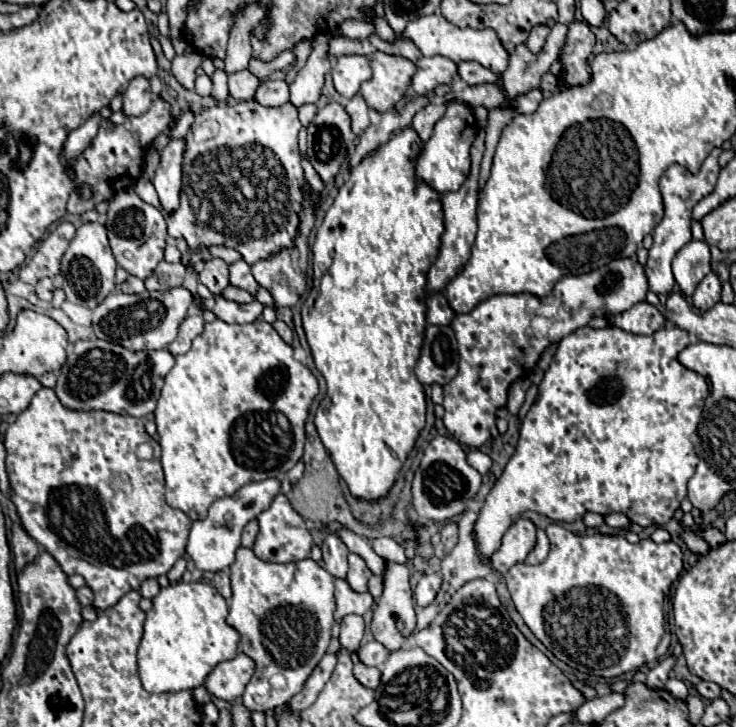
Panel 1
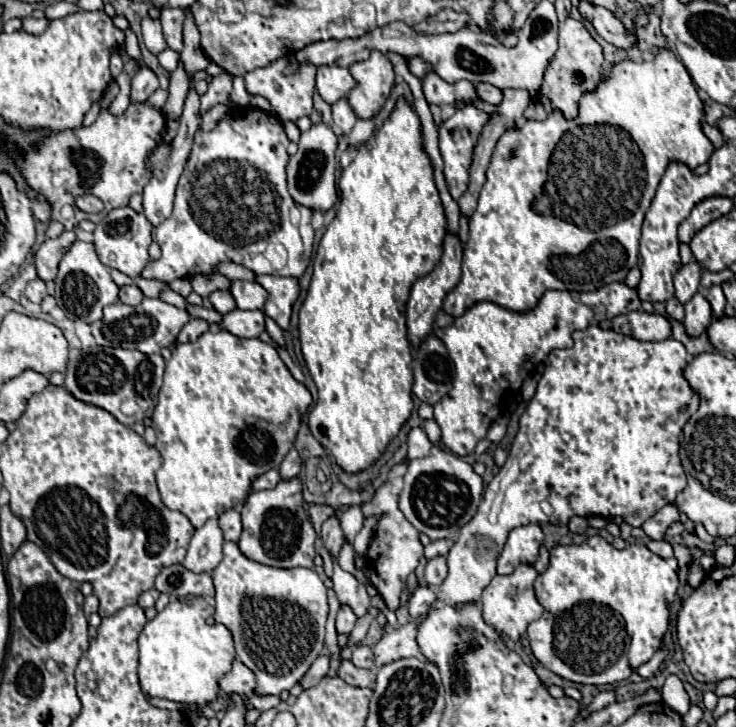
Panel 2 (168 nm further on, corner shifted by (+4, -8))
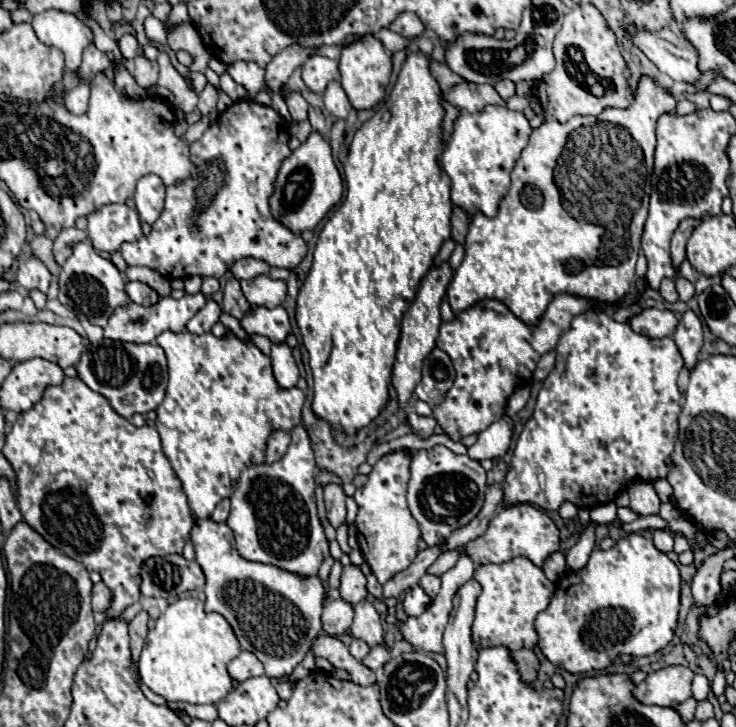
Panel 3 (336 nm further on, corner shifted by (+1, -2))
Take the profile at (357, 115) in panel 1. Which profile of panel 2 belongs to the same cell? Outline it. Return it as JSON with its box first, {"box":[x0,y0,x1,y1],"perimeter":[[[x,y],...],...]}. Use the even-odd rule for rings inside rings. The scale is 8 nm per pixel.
{"box":[333,98,357,134],"perimeter":[[[341,98],[339,102],[333,104],[333,122],[335,122],[335,126],[341,128],[343,134],[349,134],[353,124],[357,122],[357,116],[355,116],[351,104],[347,102],[347,98]]]}

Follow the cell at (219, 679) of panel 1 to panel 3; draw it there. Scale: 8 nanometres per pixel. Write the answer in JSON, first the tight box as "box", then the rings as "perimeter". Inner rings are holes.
{"box":[228,652,264,682],"perimeter":[[[240,652],[240,656],[236,656],[230,664],[228,664],[228,672],[234,680],[242,682],[248,680],[252,676],[262,676],[264,674],[264,666],[262,662],[252,654],[252,652]]]}

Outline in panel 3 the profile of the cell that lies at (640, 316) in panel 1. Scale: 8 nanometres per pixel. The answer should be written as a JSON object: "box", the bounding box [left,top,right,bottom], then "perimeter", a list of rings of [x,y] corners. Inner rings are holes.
{"box":[628,308,678,338],"perimeter":[[[644,308],[642,314],[630,318],[628,324],[638,334],[644,334],[648,338],[666,338],[666,336],[674,334],[674,328],[678,326],[678,318],[670,310]]]}

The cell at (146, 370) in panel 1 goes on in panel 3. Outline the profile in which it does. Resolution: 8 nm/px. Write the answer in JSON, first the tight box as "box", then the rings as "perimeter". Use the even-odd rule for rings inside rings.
{"box":[76,338,168,418],"perimeter":[[[108,338],[100,342],[90,342],[76,370],[78,378],[94,392],[106,396],[112,408],[124,418],[130,418],[134,412],[146,414],[150,410],[156,410],[158,404],[164,400],[168,368],[166,368],[166,354],[158,344],[130,344]],[[128,394],[132,394],[134,400],[130,404],[124,404],[124,396]]]}

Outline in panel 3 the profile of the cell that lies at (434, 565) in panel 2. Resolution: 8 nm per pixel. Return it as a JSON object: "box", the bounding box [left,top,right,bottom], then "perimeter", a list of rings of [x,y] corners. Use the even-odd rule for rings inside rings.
{"box":[420,574,440,600],"perimeter":[[[426,574],[426,576],[422,576],[420,586],[422,586],[422,590],[434,600],[434,596],[436,596],[438,590],[440,590],[440,578],[438,578],[438,576],[430,576],[430,574]]]}

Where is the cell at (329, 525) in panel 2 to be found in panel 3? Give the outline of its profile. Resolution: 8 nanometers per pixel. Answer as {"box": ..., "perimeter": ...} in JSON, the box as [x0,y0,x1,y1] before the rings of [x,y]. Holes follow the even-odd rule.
{"box":[324,484,346,528],"perimeter":[[[326,484],[324,486],[324,502],[326,502],[326,512],[328,520],[332,522],[334,528],[338,528],[346,520],[346,506],[344,506],[344,490],[340,484]]]}

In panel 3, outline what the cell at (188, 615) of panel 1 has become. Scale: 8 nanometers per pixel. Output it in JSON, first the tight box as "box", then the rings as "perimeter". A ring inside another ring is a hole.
{"box":[138,598,240,706],"perimeter":[[[182,598],[172,602],[148,632],[138,664],[140,678],[166,702],[216,706],[232,690],[226,666],[240,652],[240,644],[224,616],[216,612],[206,614],[204,602],[198,598]]]}

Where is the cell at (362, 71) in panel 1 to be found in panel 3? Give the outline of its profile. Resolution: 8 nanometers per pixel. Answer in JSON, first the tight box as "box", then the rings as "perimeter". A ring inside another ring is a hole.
{"box":[302,56,340,94],"perimeter":[[[310,56],[302,64],[302,80],[316,94],[322,94],[326,90],[326,84],[338,78],[340,78],[340,72],[338,72],[336,60],[330,60],[324,56]]]}

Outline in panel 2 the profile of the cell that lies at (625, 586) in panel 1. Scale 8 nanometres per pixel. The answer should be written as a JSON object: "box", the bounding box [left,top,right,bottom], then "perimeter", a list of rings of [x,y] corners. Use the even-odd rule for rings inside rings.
{"box":[527,536,677,686],"perimeter":[[[589,536],[581,546],[553,546],[547,570],[535,580],[535,596],[545,612],[527,626],[531,650],[545,668],[575,684],[599,686],[621,682],[661,648],[661,640],[669,628],[669,604],[675,600],[677,588],[677,560],[661,558],[647,546],[631,544],[625,550],[617,550],[601,536]]]}

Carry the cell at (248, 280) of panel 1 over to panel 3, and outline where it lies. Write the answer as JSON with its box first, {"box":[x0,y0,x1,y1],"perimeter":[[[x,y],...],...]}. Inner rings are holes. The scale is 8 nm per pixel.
{"box":[242,276,286,308],"perimeter":[[[254,276],[250,280],[242,280],[242,292],[246,300],[254,306],[266,306],[276,308],[286,298],[286,282],[284,280],[272,280],[270,276]]]}

